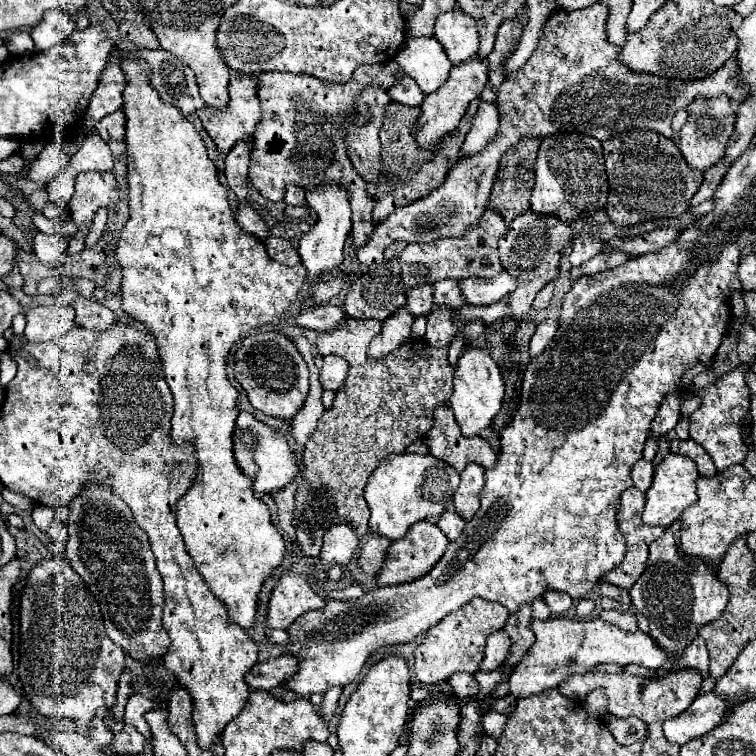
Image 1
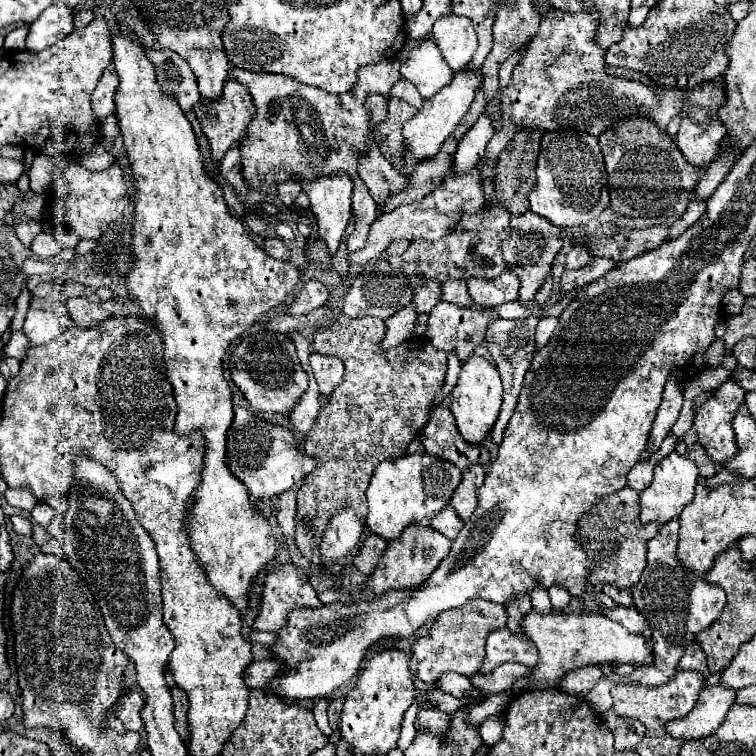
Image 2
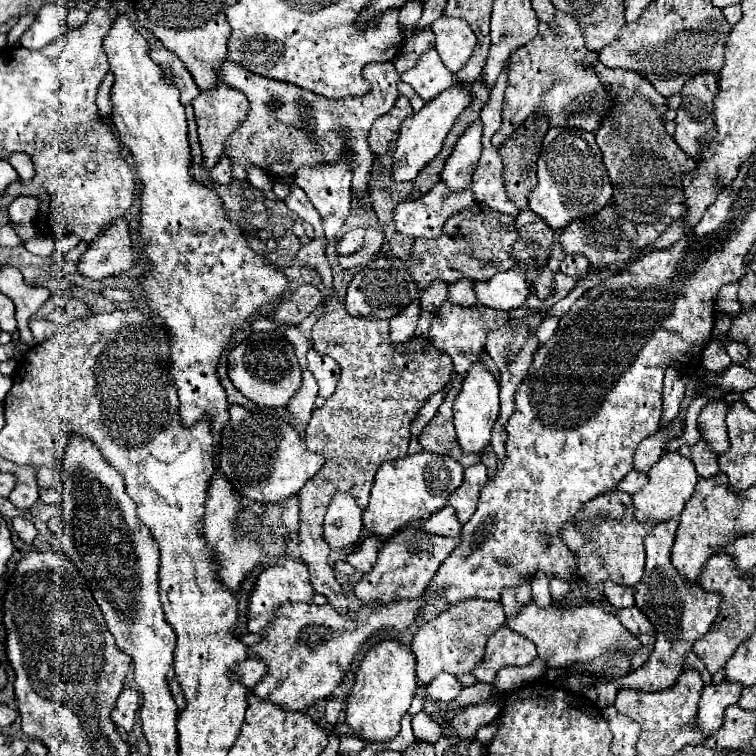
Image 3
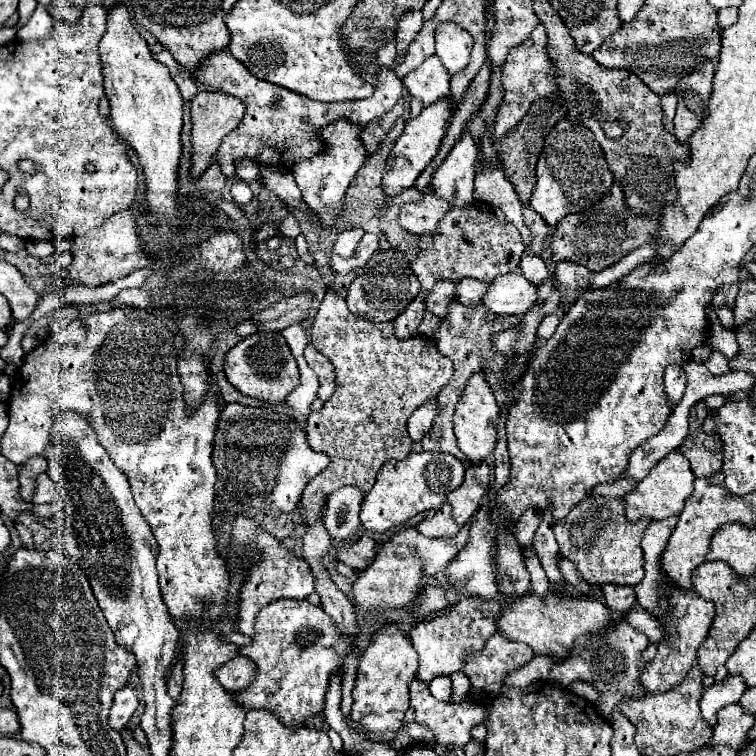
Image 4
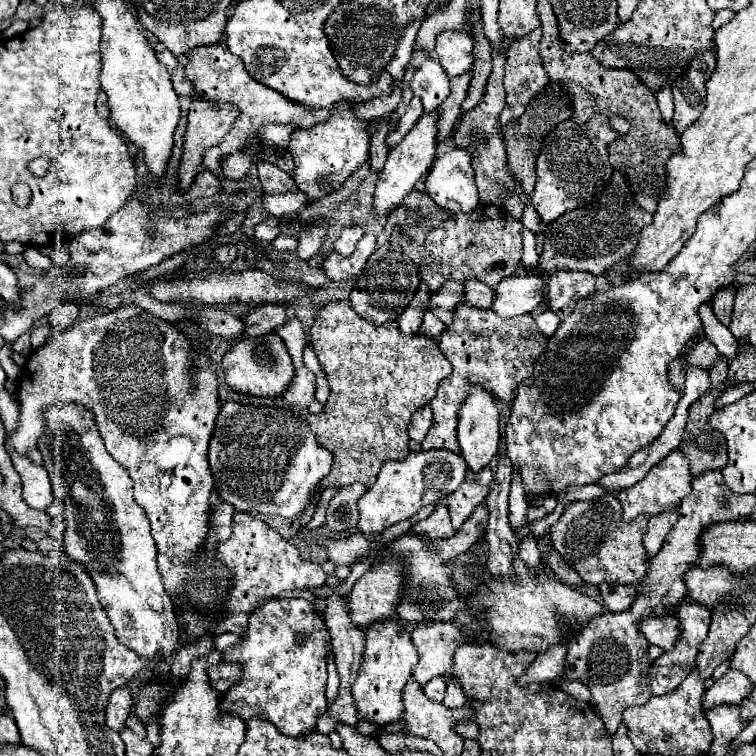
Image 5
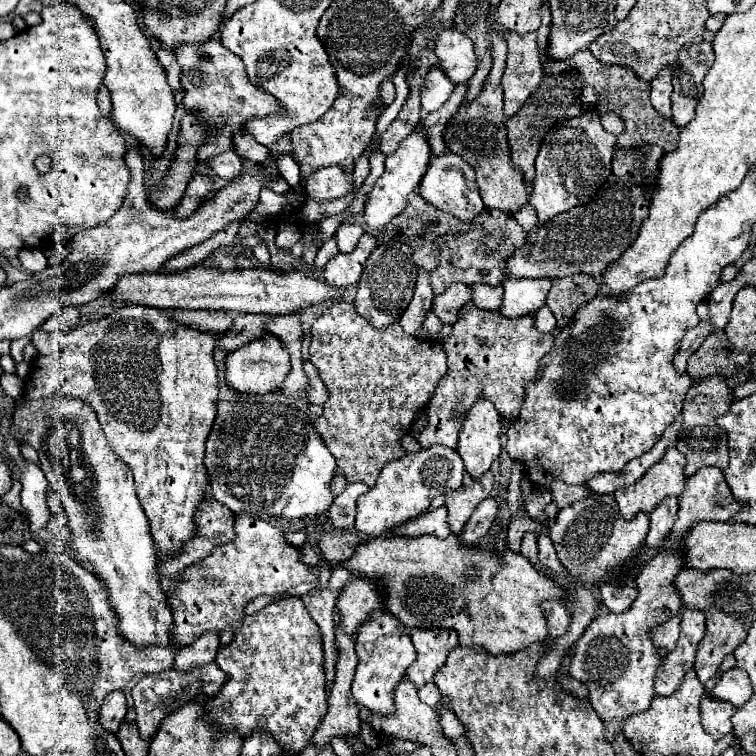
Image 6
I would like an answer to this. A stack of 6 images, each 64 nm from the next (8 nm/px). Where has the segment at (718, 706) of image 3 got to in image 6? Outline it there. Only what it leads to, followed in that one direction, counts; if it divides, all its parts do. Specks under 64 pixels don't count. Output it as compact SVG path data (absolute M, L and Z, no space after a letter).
M732 668L720 676L720 682L710 692L716 700L732 702L736 708L740 708L744 702L750 700L752 688L748 676L740 668Z

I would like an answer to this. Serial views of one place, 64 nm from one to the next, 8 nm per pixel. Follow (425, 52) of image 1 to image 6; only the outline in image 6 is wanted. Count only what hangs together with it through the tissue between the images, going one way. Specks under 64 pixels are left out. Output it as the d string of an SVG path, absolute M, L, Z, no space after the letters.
M432 68L424 80L424 88L420 88L420 108L422 114L430 114L438 110L452 94L454 84L444 76L440 68Z

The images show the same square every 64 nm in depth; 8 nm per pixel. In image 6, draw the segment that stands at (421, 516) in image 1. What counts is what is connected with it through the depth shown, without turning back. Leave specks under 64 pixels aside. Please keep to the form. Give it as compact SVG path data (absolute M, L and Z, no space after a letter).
M430 446L418 452L406 452L400 460L382 468L376 486L368 494L360 496L356 512L356 530L368 538L376 538L386 530L414 520L420 516L438 494L450 494L460 488L464 478L464 462L460 454L446 446Z

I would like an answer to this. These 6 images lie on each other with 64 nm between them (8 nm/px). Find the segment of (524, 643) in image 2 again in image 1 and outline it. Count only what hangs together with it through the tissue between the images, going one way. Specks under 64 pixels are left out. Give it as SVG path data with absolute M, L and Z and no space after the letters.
M498 630L496 634L490 634L480 670L490 672L490 670L500 668L501 664L510 656L510 648L512 648L512 640L506 634L506 630Z

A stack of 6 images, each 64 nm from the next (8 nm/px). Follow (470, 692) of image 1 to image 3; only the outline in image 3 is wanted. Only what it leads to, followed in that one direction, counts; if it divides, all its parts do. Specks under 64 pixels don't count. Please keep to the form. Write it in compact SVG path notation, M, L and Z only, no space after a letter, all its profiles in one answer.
M440 674L440 676L436 676L436 678L426 686L426 690L428 690L428 694L430 694L434 700L452 702L452 700L460 694L462 686L460 686L460 682L456 680L456 676L452 676L452 674Z

